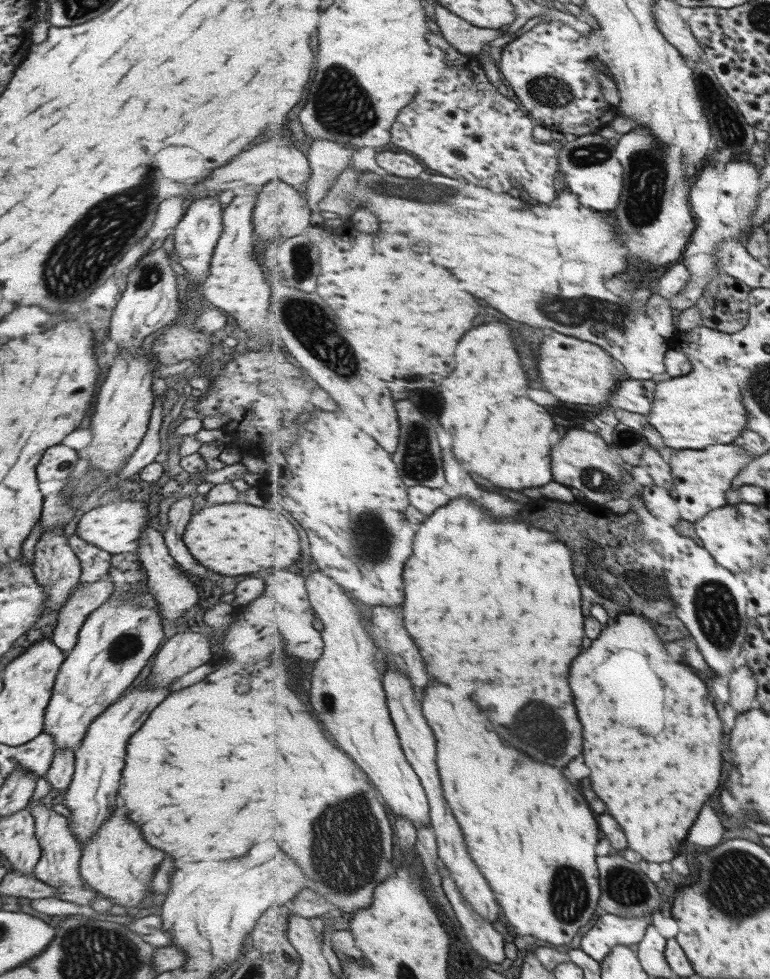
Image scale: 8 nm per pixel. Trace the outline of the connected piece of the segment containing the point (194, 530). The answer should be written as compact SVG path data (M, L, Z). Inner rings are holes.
M217 504L193 514L185 526L183 542L189 554L221 576L253 574L265 568L289 568L301 558L301 536L287 516L251 504Z

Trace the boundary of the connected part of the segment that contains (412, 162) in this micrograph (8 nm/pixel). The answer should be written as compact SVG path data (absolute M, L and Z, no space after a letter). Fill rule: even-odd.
M405 150L381 151L375 155L376 164L396 177L419 178L425 175L425 166Z

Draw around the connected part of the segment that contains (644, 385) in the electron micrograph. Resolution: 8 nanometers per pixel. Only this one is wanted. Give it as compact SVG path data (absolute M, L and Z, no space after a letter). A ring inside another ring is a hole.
M658 379L621 380L620 387L610 398L613 409L623 409L631 413L651 415L657 392Z

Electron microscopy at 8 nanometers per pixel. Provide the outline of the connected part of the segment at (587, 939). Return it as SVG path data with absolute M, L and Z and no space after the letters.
M602 912L596 923L584 934L580 948L600 963L606 960L615 946L640 944L646 936L651 917L623 918Z

